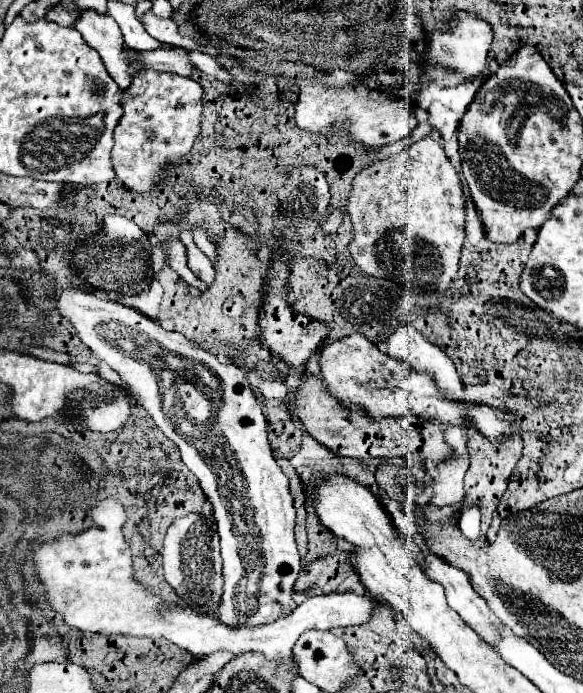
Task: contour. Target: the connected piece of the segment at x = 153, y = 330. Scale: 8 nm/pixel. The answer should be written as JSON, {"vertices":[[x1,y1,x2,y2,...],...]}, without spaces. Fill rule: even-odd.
{"vertices":[[64,289,56,295,54,307,76,329,82,343,94,355,104,359,132,389,134,397,138,397,142,407,150,413,158,429,178,447,184,465,196,475,204,495,214,505,224,559,224,597,218,621,228,627,256,627,290,615,296,607,294,583,302,569,294,541,296,511,288,489,288,477,270,451,266,419,248,385,246,373,234,363,218,359,184,335,162,329,160,323,118,301,102,299,80,289]]}

